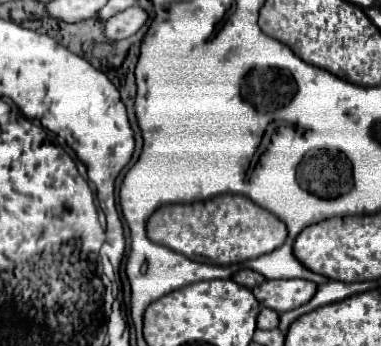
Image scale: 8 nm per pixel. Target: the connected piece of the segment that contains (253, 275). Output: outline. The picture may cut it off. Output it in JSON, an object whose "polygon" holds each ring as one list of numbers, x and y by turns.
{"polygon":[[241,268,239,272,235,272,235,274,233,274,233,280,235,280,237,284,245,286,245,288,255,288,255,286,257,286,257,284,261,284,265,278,263,278,259,272,255,272,255,270]]}

